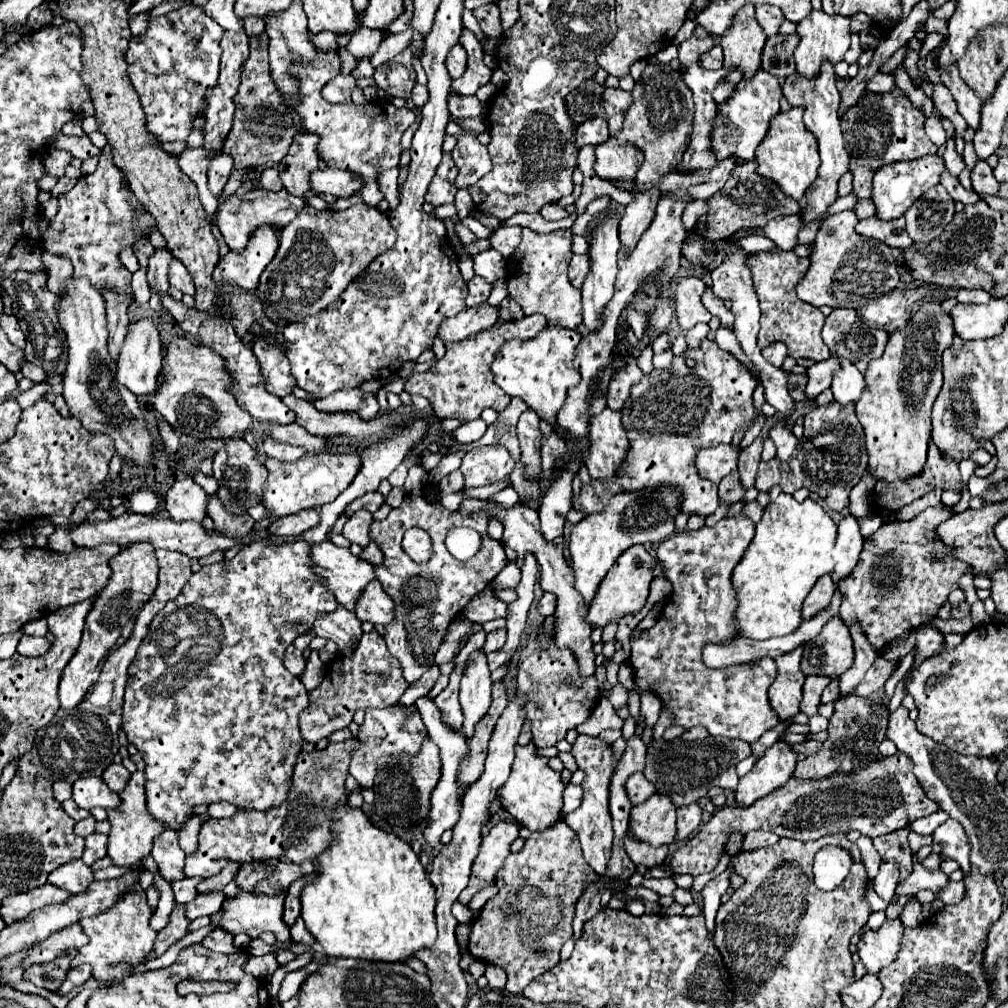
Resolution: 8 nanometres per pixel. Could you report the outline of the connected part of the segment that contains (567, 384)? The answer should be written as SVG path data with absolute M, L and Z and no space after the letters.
M560 325L544 327L536 337L528 341L506 341L492 361L492 373L498 387L510 397L520 397L552 427L556 425L556 413L566 401L566 391L580 383L580 373L572 367L574 351L580 343L580 333L572 329L560 329Z

